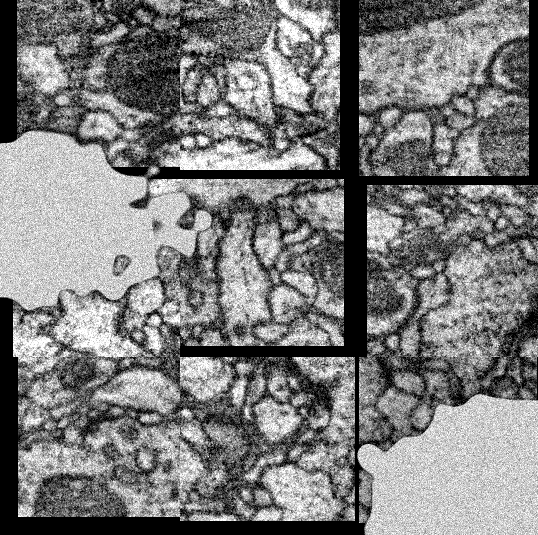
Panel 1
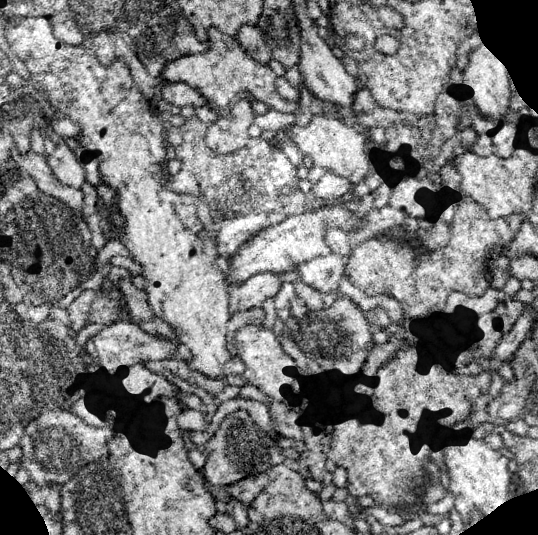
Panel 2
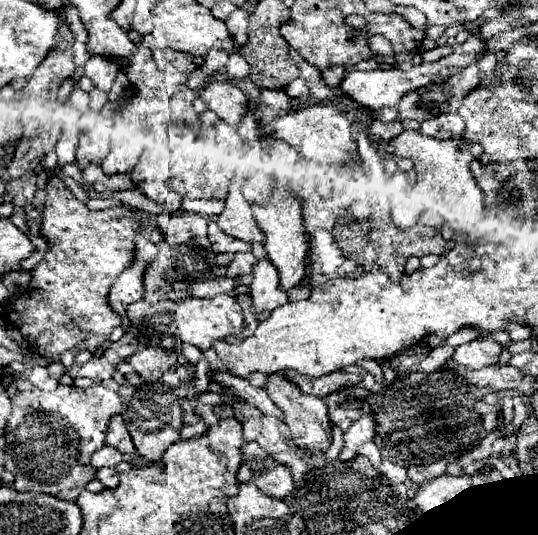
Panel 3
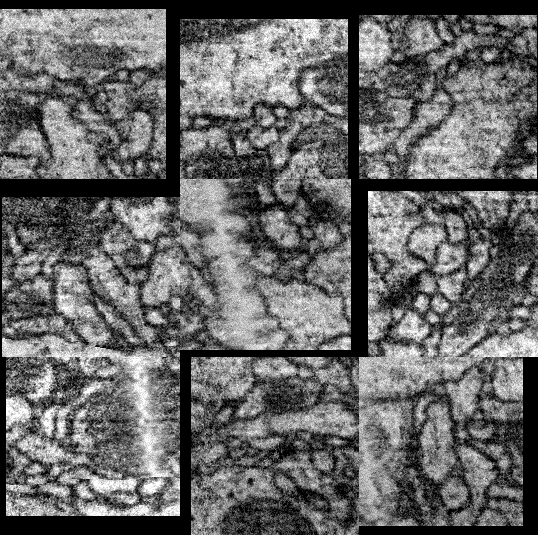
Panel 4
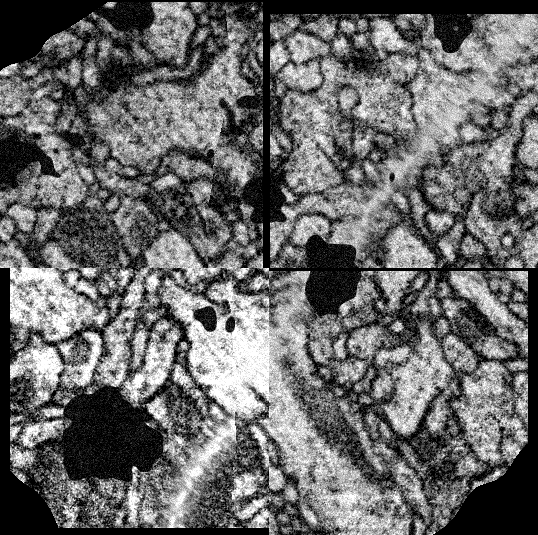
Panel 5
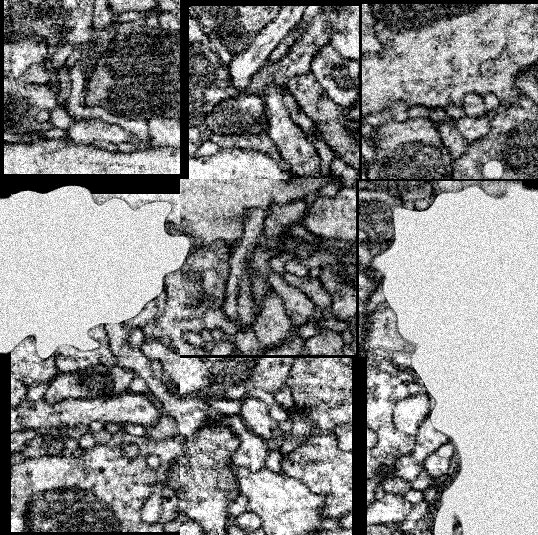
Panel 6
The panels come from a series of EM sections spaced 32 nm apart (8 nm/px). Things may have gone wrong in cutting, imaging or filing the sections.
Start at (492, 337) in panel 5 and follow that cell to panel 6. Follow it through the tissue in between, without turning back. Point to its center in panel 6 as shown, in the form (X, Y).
(103, 381)

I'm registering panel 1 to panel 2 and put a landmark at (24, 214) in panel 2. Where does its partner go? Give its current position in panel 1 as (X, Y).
(123, 66)

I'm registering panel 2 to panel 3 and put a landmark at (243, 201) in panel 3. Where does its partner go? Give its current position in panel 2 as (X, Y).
(332, 258)

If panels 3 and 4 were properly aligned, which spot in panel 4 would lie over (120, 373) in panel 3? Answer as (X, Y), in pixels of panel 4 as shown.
(455, 32)

